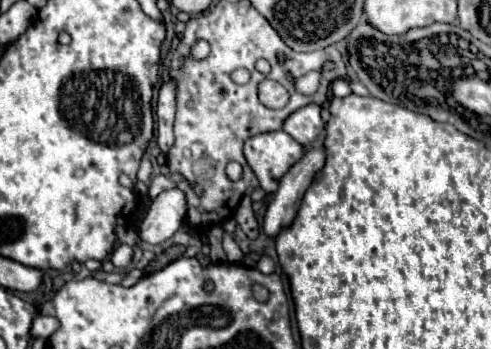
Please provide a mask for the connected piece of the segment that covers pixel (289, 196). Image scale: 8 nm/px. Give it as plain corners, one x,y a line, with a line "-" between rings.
324,146
308,150
284,176
280,182
278,192
274,194
274,200
268,204
266,216
264,216
264,232
268,236
276,236
280,228
290,226
294,220
300,202
304,198
304,192
312,184
314,176
322,170
326,162

